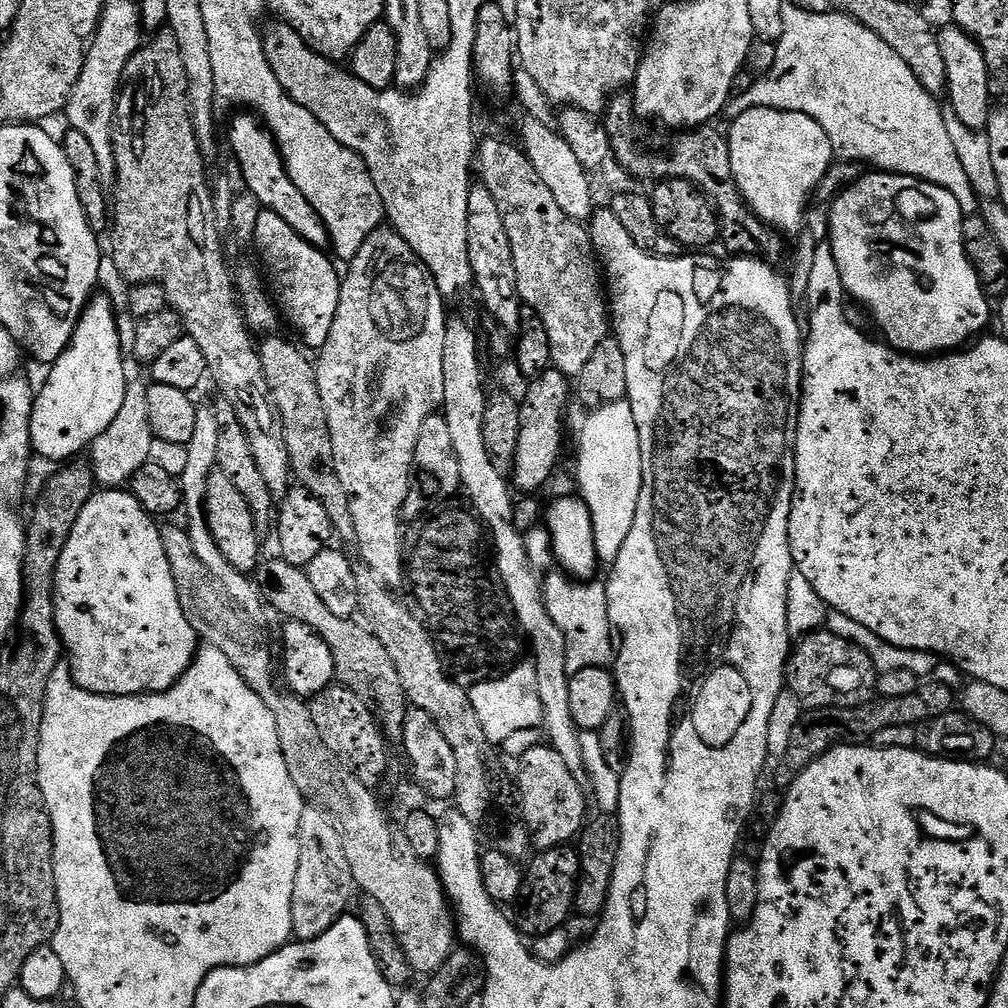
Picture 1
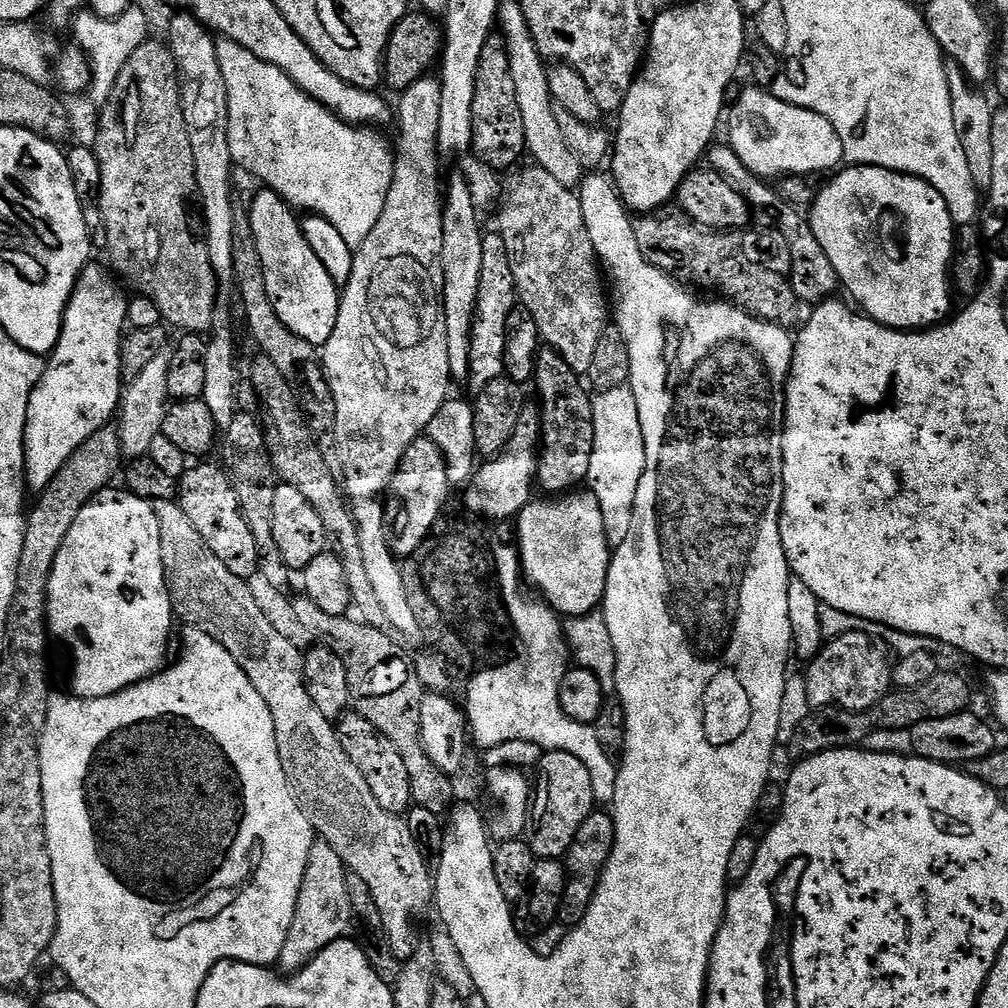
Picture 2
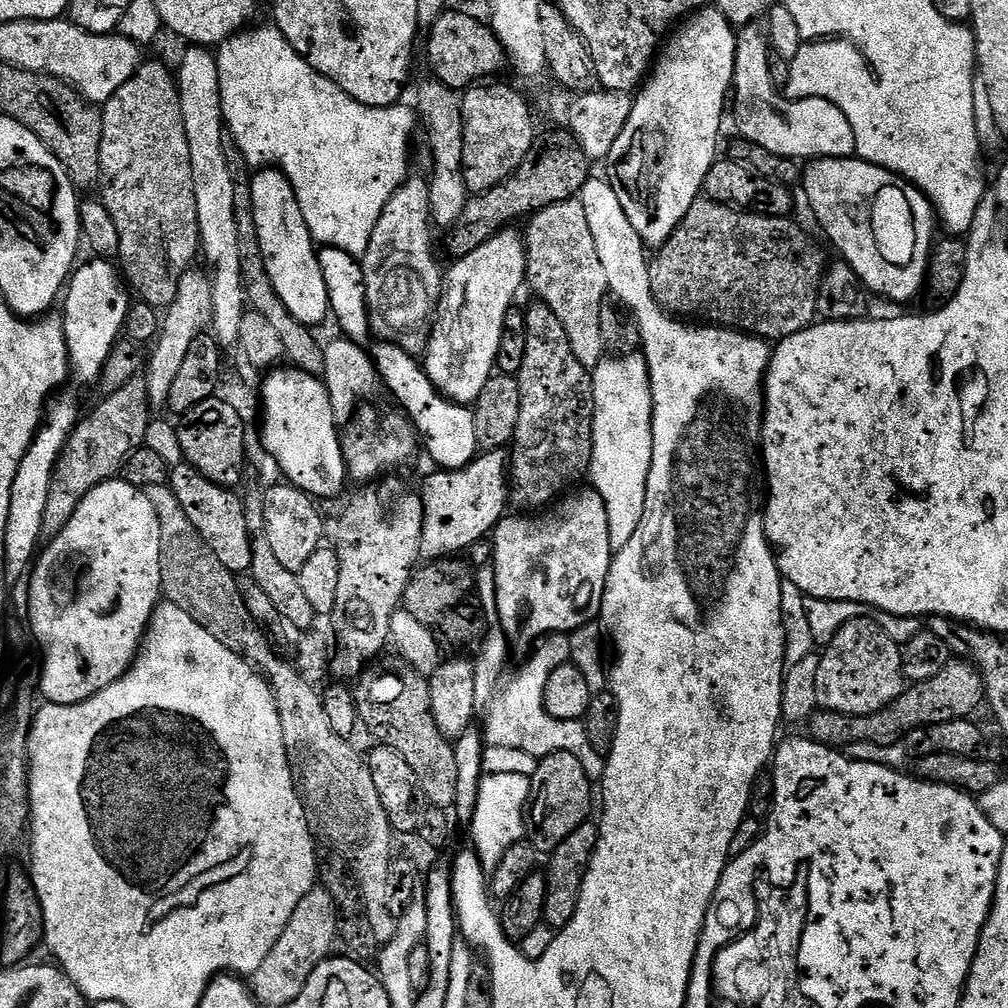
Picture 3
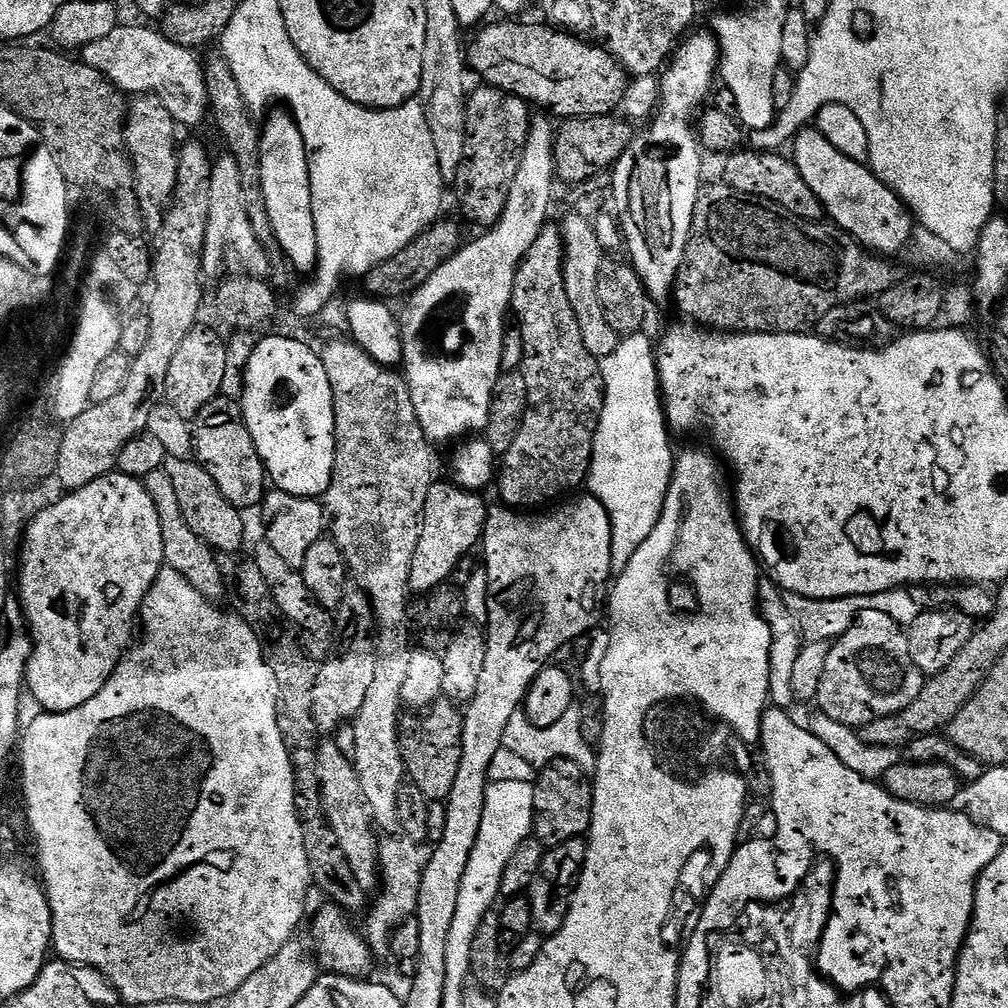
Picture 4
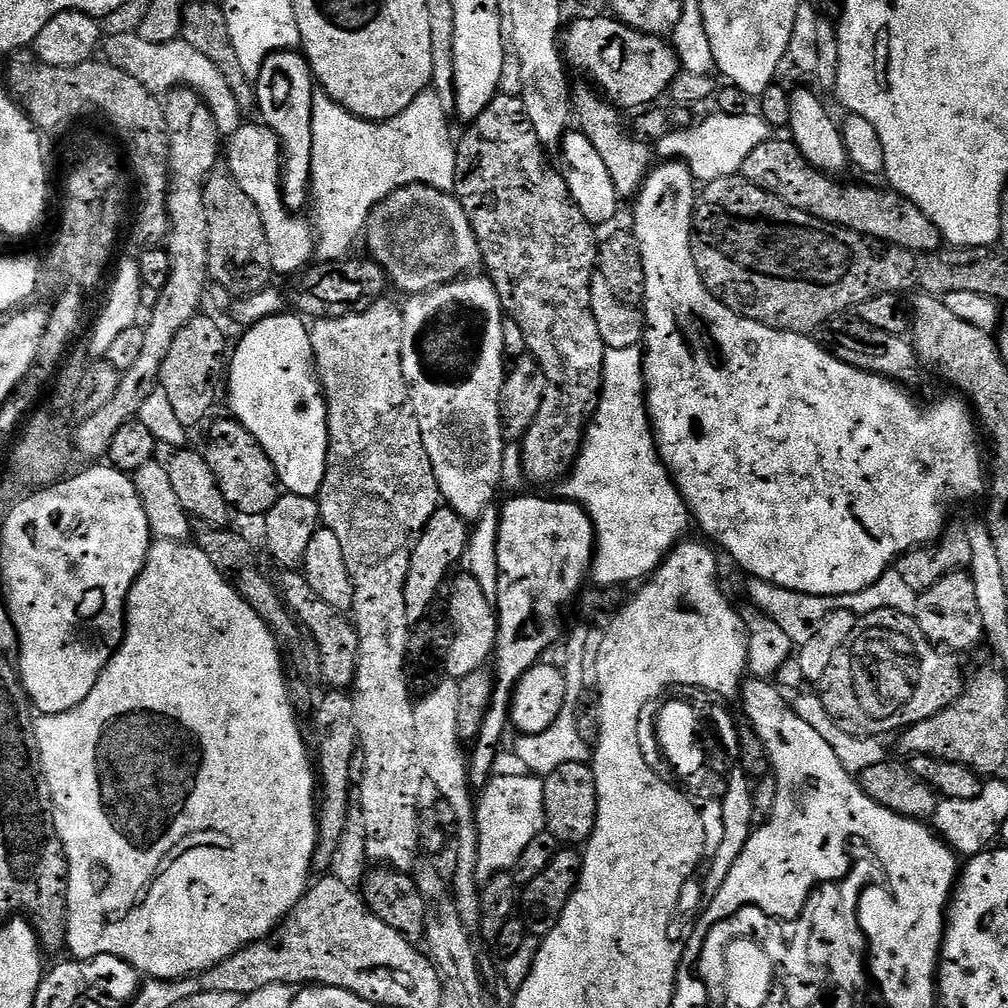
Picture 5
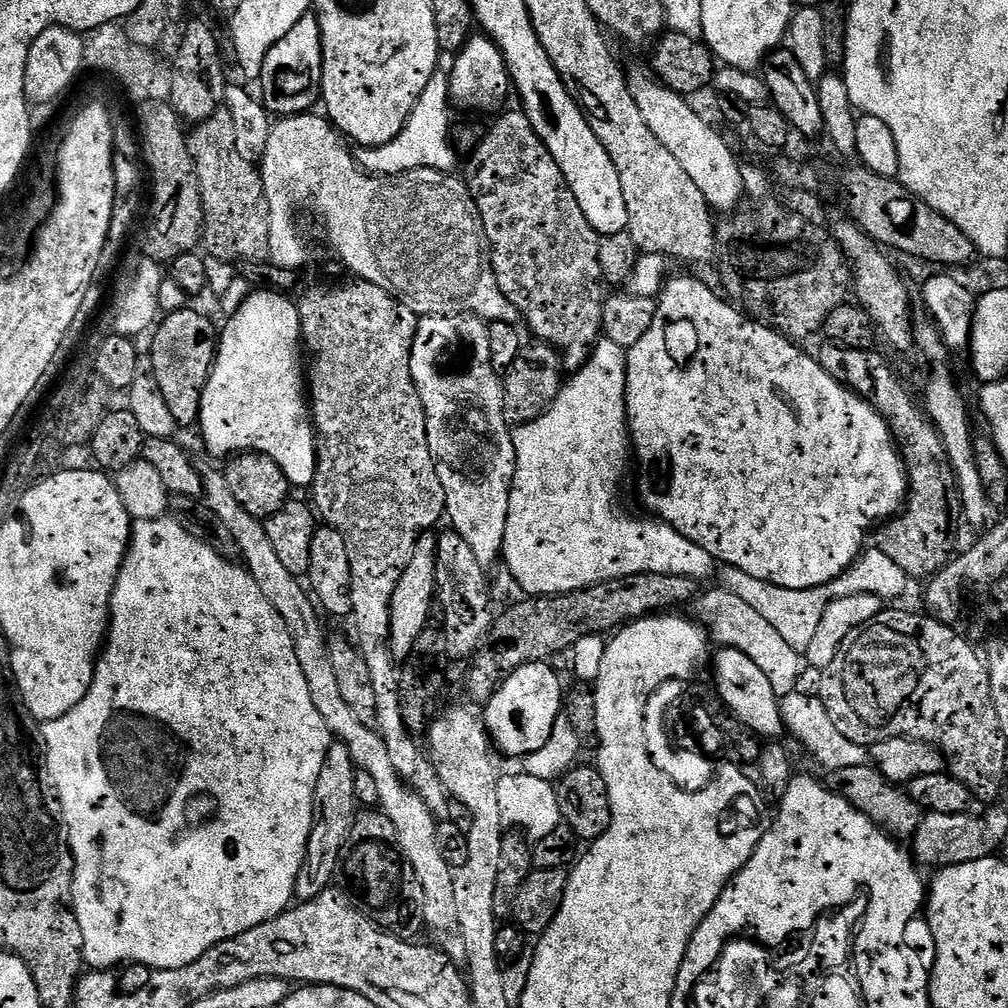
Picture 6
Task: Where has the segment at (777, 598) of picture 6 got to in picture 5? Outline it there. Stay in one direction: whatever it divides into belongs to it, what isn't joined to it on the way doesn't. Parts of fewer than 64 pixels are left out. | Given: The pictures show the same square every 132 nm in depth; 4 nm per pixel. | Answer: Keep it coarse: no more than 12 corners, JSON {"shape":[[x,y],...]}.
{"shape":[[894,570],[845,596],[802,594],[755,578],[751,607],[794,646],[835,612],[915,616],[917,592]]}

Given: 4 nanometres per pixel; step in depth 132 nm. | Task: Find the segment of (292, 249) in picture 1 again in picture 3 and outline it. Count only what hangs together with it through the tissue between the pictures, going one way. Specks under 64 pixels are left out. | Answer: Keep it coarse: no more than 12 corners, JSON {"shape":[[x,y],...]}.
{"shape":[[279,167],[252,176],[266,274],[309,326],[329,319],[318,248]]}

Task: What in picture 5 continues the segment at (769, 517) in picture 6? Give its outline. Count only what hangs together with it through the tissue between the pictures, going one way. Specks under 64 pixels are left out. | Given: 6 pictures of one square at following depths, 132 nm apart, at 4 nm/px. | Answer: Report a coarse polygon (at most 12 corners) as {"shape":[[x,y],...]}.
{"shape":[[634,200],[648,418],[740,572],[866,590],[985,495],[971,407],[739,316]]}

